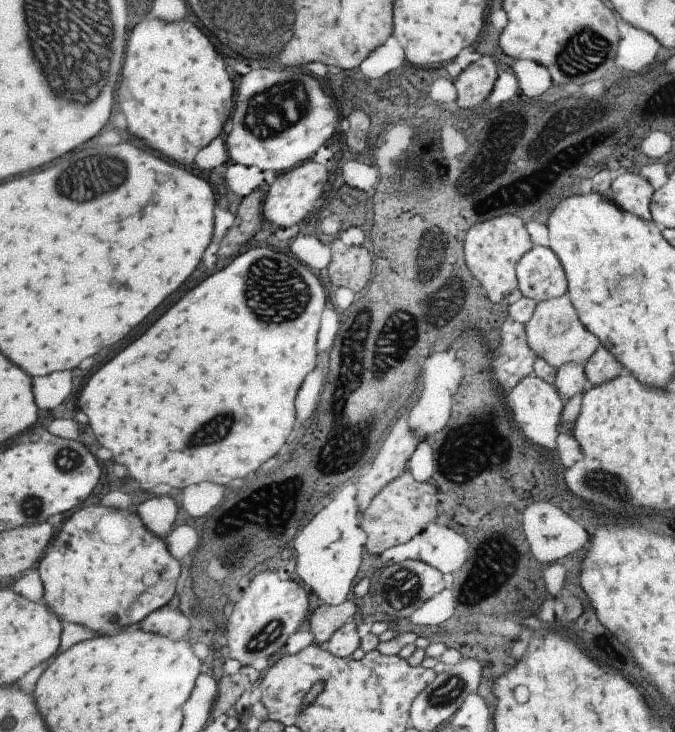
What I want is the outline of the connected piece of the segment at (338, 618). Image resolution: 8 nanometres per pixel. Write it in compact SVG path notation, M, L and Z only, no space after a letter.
M346 600L340 605L321 605L310 616L310 630L315 642L326 647L328 640L357 614L357 601Z

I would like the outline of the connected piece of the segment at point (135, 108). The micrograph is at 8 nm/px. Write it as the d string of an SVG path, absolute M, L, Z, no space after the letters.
M159 18L139 22L129 36L129 58L125 58L125 78L117 96L123 114L129 122L129 132L141 138L149 148L161 152L183 166L193 164L195 156L209 146L235 110L235 84L227 72L225 60L219 56L209 36L191 22L161 22Z

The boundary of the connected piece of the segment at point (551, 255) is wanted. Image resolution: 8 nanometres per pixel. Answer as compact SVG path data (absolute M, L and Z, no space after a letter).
M535 245L516 268L519 290L539 303L568 294L568 275L556 251Z

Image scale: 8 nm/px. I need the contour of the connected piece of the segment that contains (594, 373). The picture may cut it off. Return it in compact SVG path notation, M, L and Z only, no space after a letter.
M605 345L599 347L599 350L586 362L584 369L593 387L611 382L626 372L621 361Z

